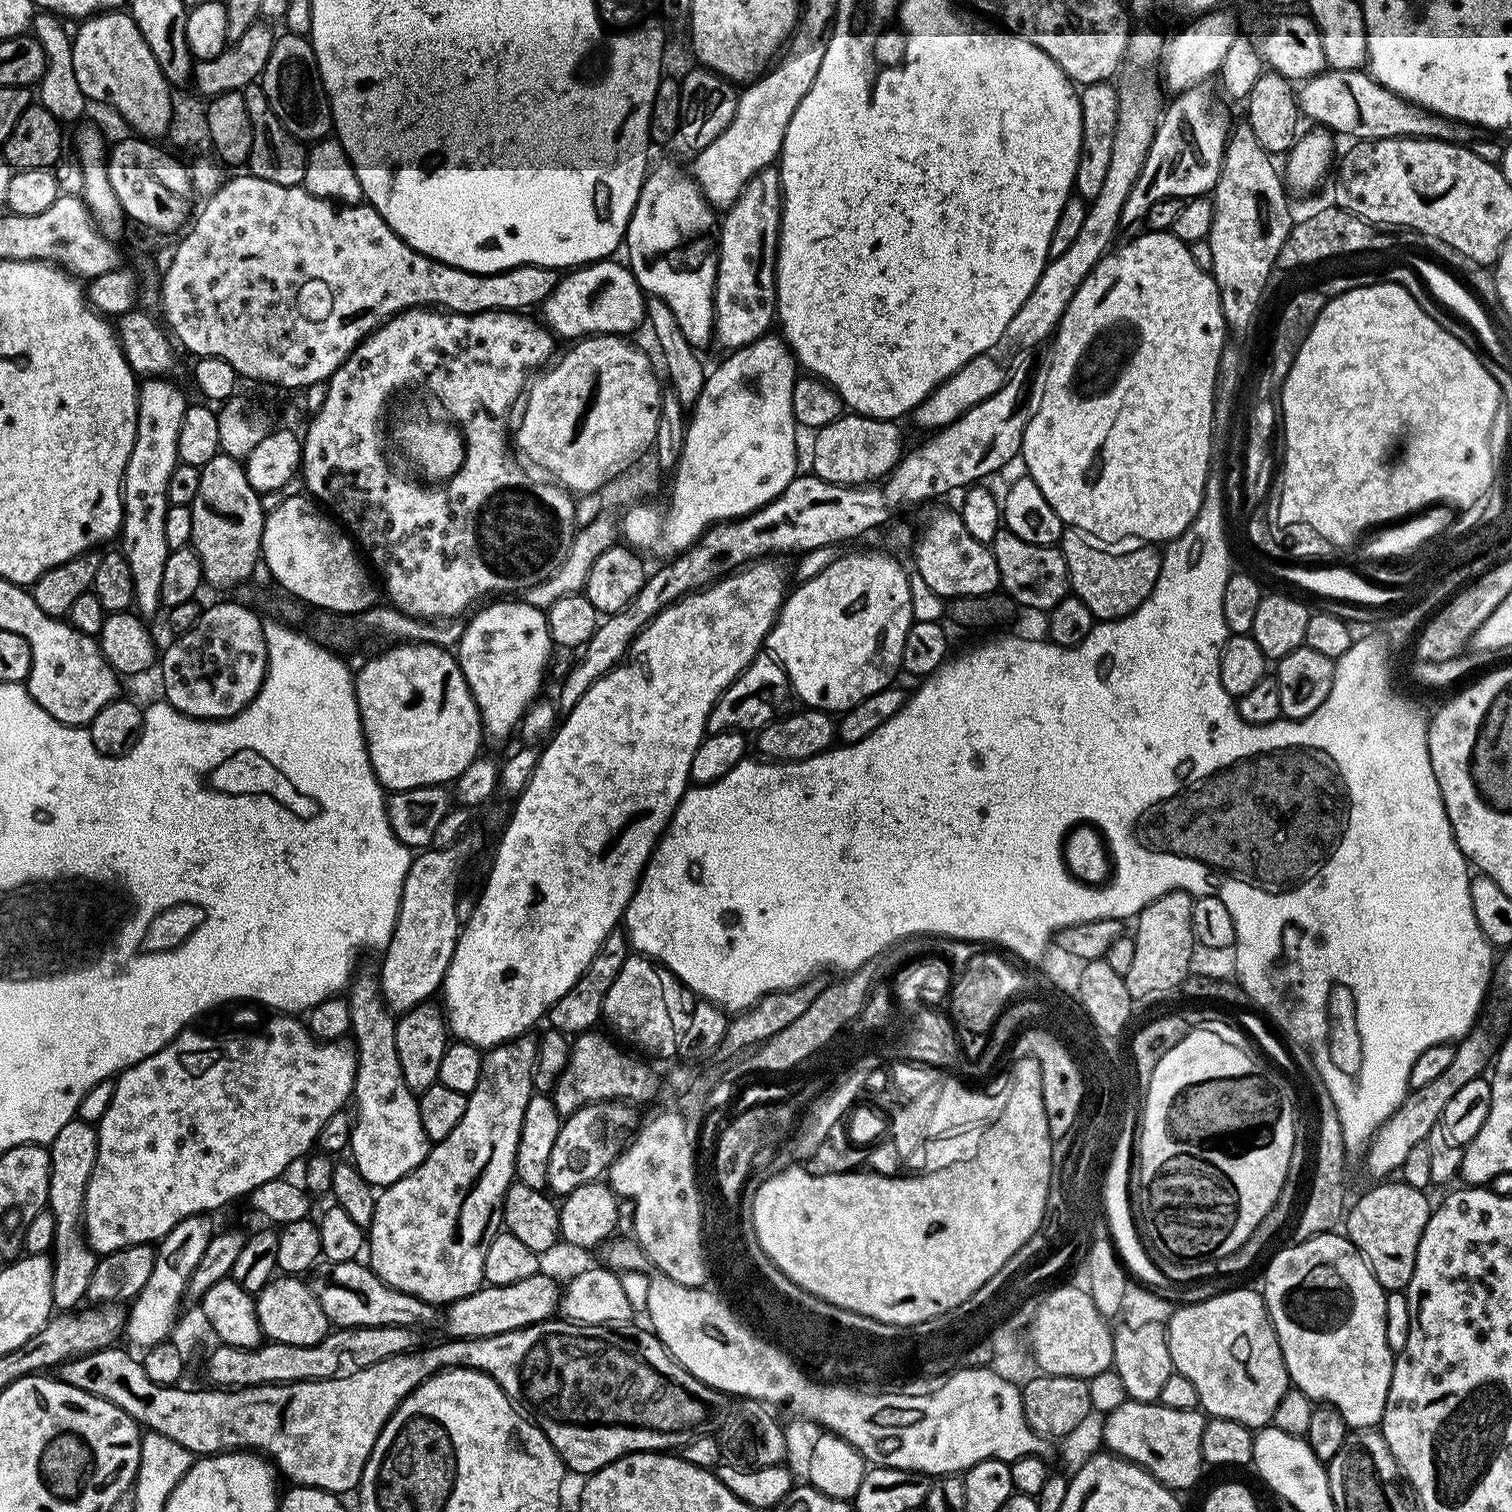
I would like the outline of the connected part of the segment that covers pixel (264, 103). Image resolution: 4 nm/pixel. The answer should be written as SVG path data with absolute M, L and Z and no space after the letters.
M259 83L249 84L247 88L243 89L243 93L246 114L250 118L250 130L252 131L247 171L258 178L266 178L266 182L278 182L278 186L295 188L303 185L308 165L305 145L288 133L286 126L282 126L278 114L274 114L264 89Z

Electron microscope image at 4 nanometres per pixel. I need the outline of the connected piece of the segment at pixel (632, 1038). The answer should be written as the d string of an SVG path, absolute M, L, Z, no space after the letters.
M632 954L622 970L618 970L618 978L614 978L606 994L603 1019L609 1020L617 1032L615 1035L625 1045L633 1044L628 1046L637 1053L645 1052L640 1053L645 1057L675 1057L680 1046L680 1035L688 1025L690 1004L689 1001L684 1001L684 996L686 997L684 985L670 969L659 962L653 962L649 957Z

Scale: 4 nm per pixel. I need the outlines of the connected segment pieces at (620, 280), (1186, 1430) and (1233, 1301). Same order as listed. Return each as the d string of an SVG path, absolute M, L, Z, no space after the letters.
M616 258L597 260L594 264L577 266L567 274L561 275L556 283L556 289L545 298L542 305L542 320L557 337L565 336L568 342L594 336L624 336L632 332L641 323L645 323L646 293L640 283L634 278L627 263L616 261Z
M1128 1400L1118 1410L1107 1413L1104 1420L1104 1444L1107 1451L1131 1464L1144 1468L1167 1488L1192 1488L1205 1467L1202 1454L1202 1430L1206 1416L1200 1410L1170 1410L1165 1404Z
M1232 1288L1209 1300L1177 1307L1166 1322L1166 1331L1173 1369L1182 1374L1182 1378L1190 1378L1194 1390L1198 1390L1200 1408L1209 1417L1233 1420L1253 1430L1271 1425L1274 1409L1282 1402L1282 1394L1288 1392L1290 1381L1272 1319L1268 1317L1268 1307L1259 1291Z

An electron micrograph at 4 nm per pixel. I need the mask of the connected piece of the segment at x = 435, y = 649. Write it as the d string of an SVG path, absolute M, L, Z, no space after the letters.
M424 643L385 648L365 660L368 661L361 666L360 672L358 668L354 676L356 701L370 762L381 785L392 792L432 785L451 785L481 755L480 743L486 740L480 711L462 674L459 660L447 647Z

